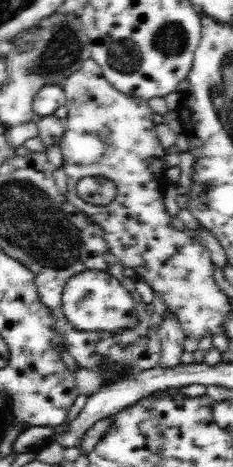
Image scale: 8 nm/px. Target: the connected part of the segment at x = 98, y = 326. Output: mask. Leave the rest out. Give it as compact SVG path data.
M87 270L74 275L63 288L62 309L68 323L78 331L120 333L138 323L132 295L118 279L102 271Z

